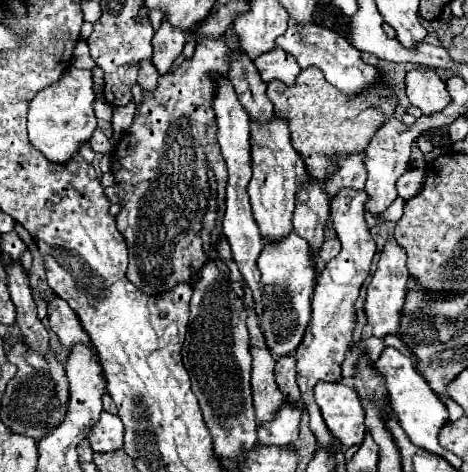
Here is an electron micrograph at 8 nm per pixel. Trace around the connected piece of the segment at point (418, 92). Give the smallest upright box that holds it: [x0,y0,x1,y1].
[406,69,452,115]

